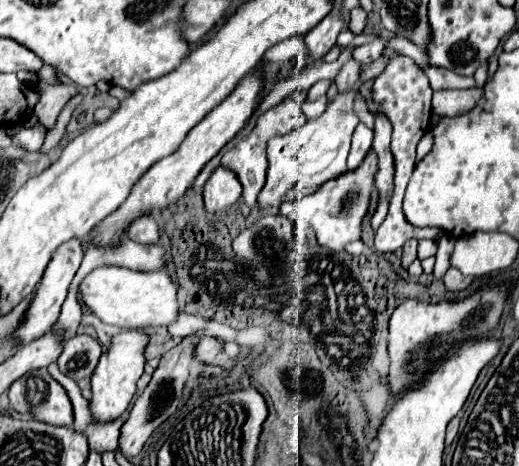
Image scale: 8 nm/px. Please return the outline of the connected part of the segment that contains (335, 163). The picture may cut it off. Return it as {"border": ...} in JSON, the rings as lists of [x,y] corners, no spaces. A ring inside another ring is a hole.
{"border":[[[382,55],[376,61],[364,65],[358,81],[346,93],[338,93],[328,103],[326,111],[320,117],[306,121],[304,127],[294,129],[288,135],[274,137],[272,141],[268,141],[268,177],[266,177],[264,189],[260,191],[260,201],[258,201],[260,209],[278,207],[282,195],[294,185],[304,185],[304,187],[306,185],[322,185],[324,181],[336,179],[348,171],[346,157],[350,151],[350,137],[354,133],[354,127],[358,125],[356,123],[358,115],[354,113],[356,93],[362,89],[364,83],[380,77],[386,63],[388,63],[388,59]]]}

